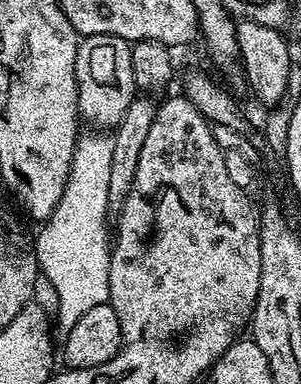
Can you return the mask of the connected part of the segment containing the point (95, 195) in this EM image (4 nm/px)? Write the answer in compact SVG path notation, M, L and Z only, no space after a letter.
M105 132L78 133L77 147L71 160L71 172L65 185L63 196L59 196L59 204L55 204L55 212L44 219L42 228L35 234L37 265L40 273L51 284L63 286L63 302L79 302L79 316L84 316L95 304L109 301L109 255L111 253L111 215L107 191L111 181L111 148L113 139Z

